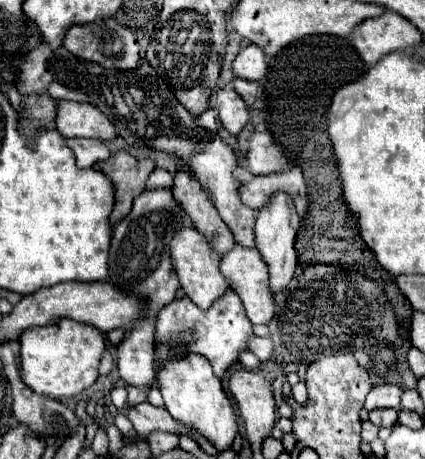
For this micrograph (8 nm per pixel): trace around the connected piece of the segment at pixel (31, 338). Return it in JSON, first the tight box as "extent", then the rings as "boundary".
{"extent":[20,320,106,398],"boundary":[[[60,320],[48,326],[30,328],[20,336],[22,380],[34,392],[50,398],[76,396],[98,378],[98,364],[106,350],[106,338],[98,328],[76,320]]]}

